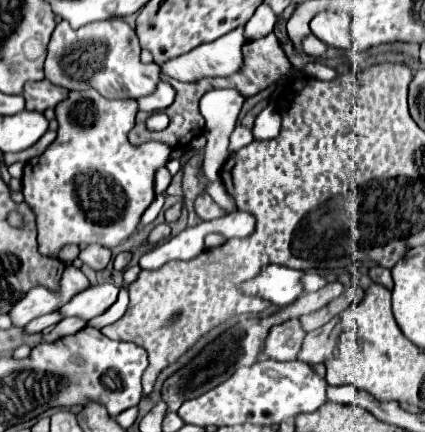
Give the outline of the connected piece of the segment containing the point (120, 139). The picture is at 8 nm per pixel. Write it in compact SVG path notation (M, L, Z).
M96 90L70 92L70 96L56 106L56 140L44 154L26 162L22 176L24 202L36 216L38 244L44 256L56 258L64 244L100 244L104 248L114 248L134 234L140 216L154 200L154 174L158 168L166 166L172 152L170 146L160 142L144 142L142 146L132 146L128 142L136 112L136 100L108 100L96 94Z

